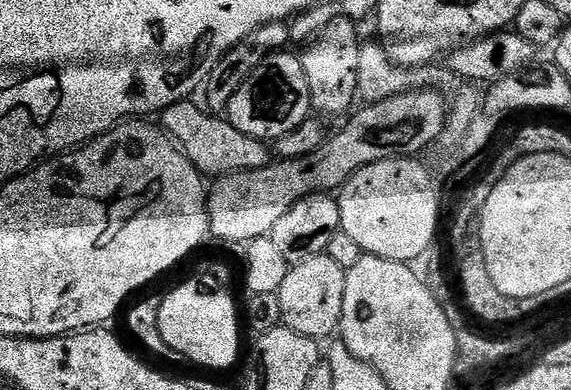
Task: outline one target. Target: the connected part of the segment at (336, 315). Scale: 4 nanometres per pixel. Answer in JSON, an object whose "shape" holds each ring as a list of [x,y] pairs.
{"shape":[[[325,252],[303,259],[289,269],[279,292],[282,323],[302,336],[328,340],[339,331],[342,320],[342,300],[346,300],[346,271],[338,268]]]}

